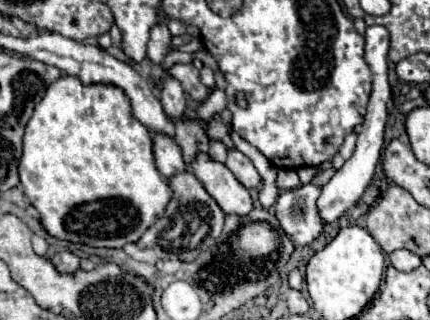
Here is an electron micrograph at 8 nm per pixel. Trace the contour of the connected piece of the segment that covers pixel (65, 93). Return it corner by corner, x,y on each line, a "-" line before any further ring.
75,76
57,78
35,106
23,136
19,178
25,196
41,216
41,226
53,238
95,248
123,248
129,242
137,242
171,200
171,188
155,168
151,132
133,118
123,90
107,84
83,86

